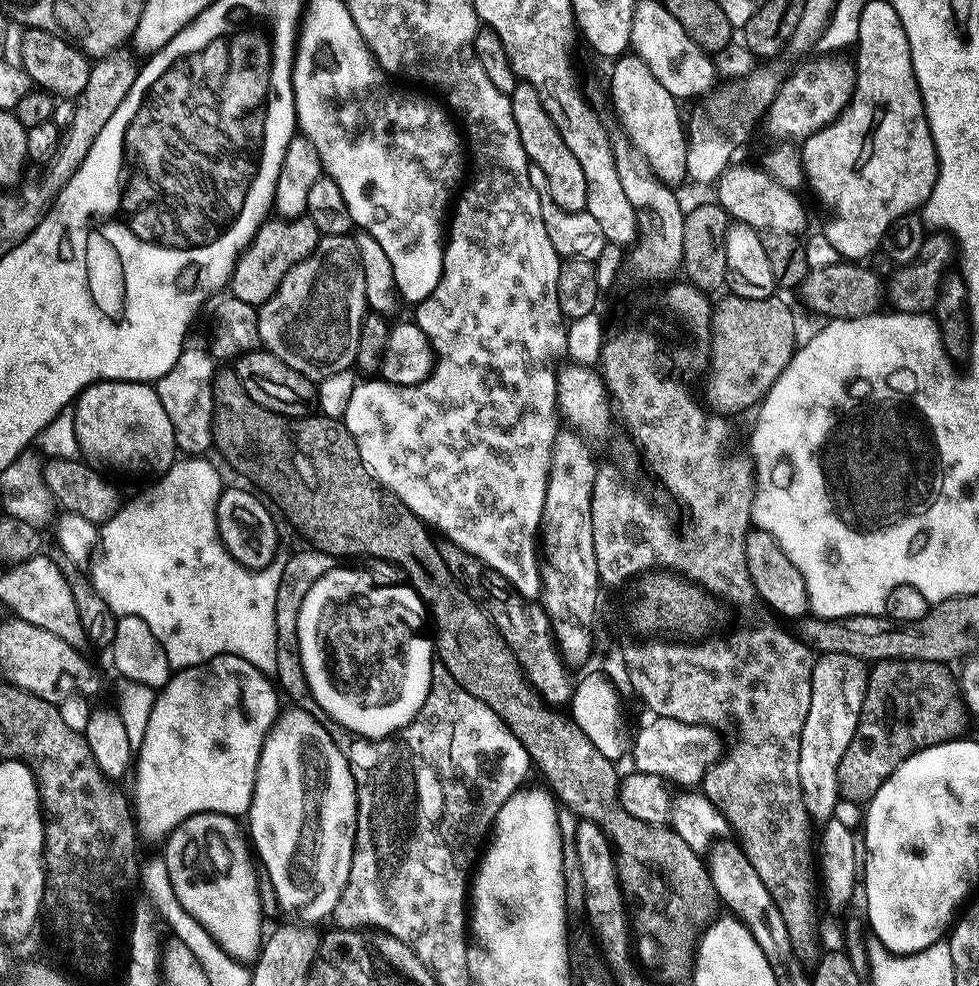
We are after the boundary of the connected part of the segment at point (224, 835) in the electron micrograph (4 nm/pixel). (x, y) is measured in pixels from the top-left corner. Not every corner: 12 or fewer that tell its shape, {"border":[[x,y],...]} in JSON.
{"border":[[199,812],[163,841],[178,902],[239,964],[260,957],[250,840]]}

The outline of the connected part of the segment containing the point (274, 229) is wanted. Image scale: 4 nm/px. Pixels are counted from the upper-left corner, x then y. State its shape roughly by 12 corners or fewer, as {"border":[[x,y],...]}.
{"border":[[307,218],[265,220],[236,261],[231,295],[255,306],[320,243]]}

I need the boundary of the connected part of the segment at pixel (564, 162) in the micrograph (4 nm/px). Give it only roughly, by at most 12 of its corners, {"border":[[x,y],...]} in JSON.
{"border":[[539,89],[510,95],[518,138],[562,210],[585,211],[586,174]]}

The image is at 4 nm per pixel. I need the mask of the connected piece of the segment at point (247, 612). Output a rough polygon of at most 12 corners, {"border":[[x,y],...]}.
{"border":[[180,458],[99,529],[92,584],[173,669],[278,662],[284,560],[220,543],[220,472]]}

